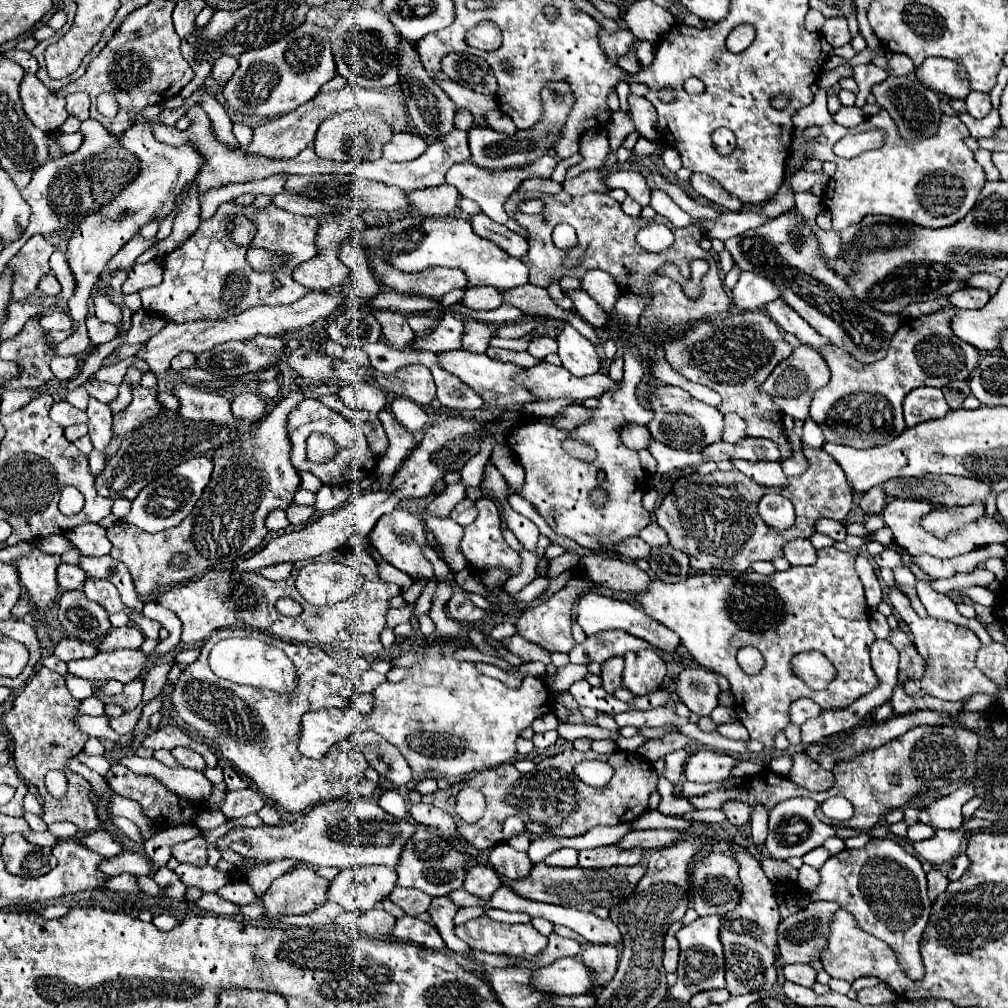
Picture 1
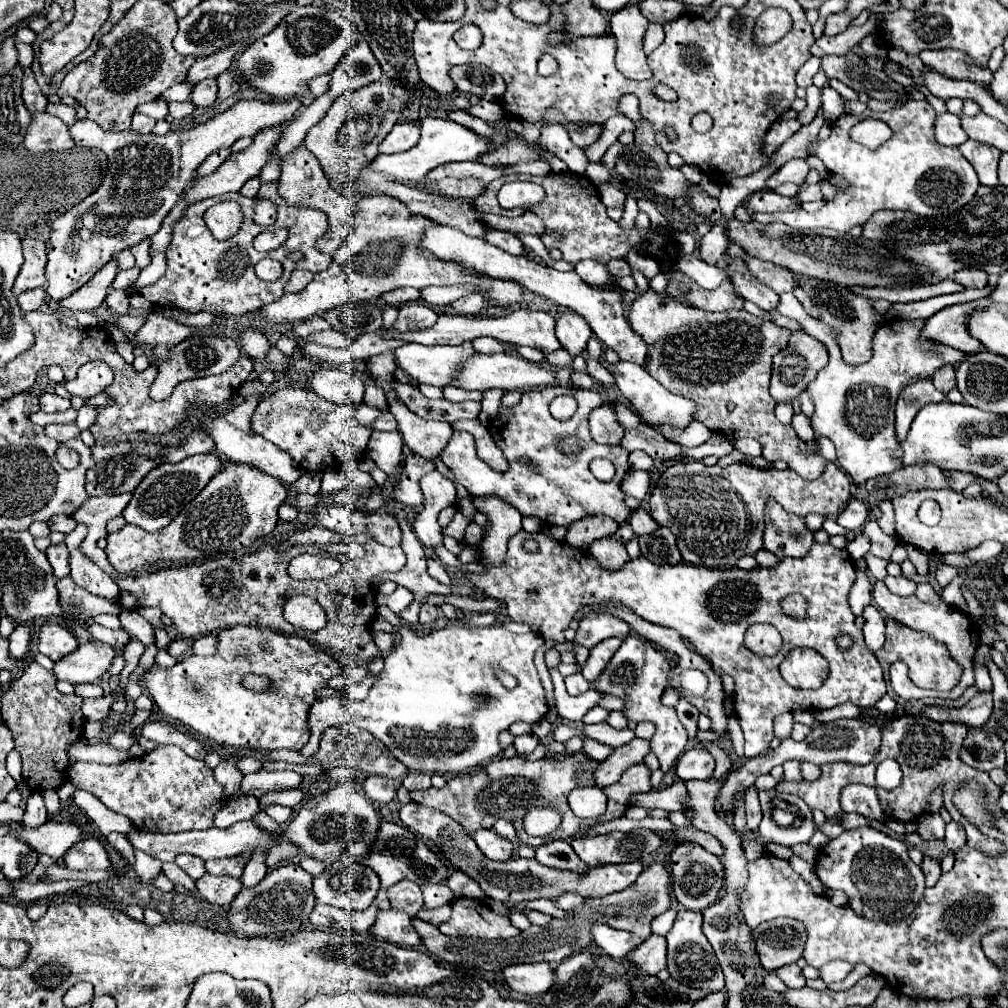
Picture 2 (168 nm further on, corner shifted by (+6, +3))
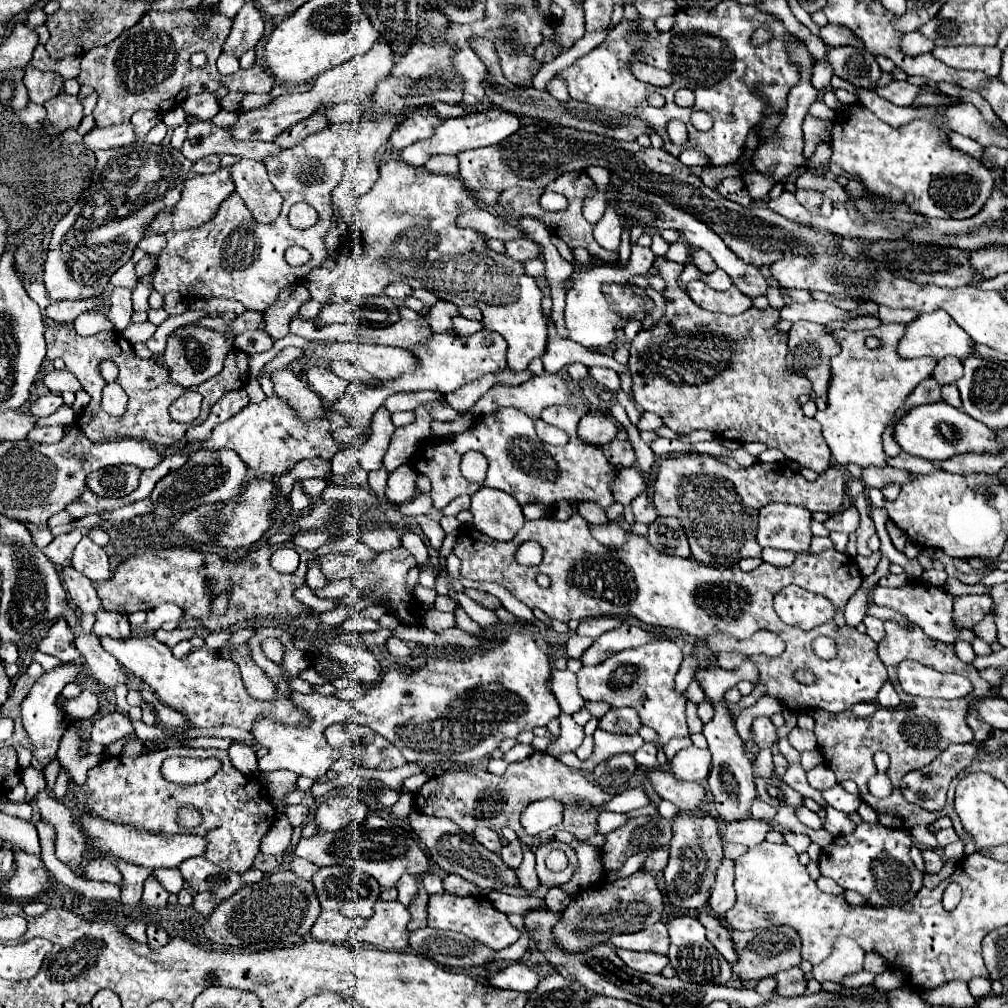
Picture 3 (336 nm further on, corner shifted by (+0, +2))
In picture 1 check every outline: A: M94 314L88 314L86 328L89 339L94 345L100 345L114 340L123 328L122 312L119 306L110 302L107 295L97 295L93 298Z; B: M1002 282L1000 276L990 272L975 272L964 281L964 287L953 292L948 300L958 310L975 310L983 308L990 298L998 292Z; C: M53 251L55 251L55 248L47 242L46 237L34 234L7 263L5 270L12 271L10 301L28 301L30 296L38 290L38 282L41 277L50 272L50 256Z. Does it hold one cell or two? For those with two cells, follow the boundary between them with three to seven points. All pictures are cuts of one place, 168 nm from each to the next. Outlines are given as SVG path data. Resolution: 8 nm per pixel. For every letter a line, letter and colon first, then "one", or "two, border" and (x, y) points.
A: two, border (94, 314), (105, 321), (114, 323), (117, 323), (121, 318)
B: two, border (964, 287), (975, 287), (986, 291), (991, 296)
C: one

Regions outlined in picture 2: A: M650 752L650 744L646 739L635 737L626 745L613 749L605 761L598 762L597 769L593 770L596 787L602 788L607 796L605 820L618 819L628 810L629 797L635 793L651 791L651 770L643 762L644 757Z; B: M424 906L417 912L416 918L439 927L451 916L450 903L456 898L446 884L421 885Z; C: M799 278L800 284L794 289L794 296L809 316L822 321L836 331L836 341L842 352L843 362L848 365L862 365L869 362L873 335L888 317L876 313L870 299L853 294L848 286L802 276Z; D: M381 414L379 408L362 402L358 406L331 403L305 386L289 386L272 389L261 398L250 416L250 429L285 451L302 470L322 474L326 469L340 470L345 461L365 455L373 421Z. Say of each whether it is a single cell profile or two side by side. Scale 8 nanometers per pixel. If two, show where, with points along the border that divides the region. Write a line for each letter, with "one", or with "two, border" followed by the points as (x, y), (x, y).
A: two, border (642, 762), (632, 764), (612, 784), (608, 784), (603, 789)
B: two, border (424, 905), (426, 908), (436, 908), (443, 905), (449, 906)
C: one
D: two, border (357, 406), (354, 415), (362, 424), (371, 428)

